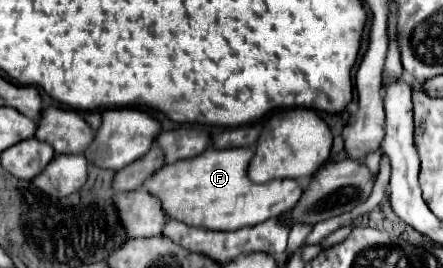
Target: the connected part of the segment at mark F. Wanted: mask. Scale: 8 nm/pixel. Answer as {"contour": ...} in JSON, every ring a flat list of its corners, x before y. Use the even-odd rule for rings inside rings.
{"contour":[[207,149,193,159,163,165,163,169,153,173,143,187,161,201,169,219,177,219,185,225,225,231,257,225,289,211,295,201,299,201,301,185,295,179,273,179,263,185,253,183,247,177,251,157,251,149]]}

